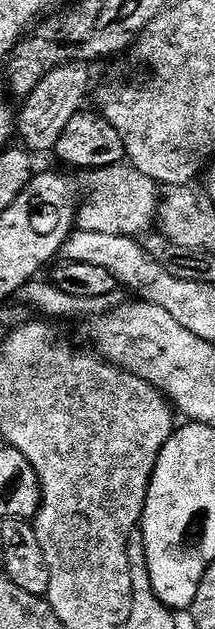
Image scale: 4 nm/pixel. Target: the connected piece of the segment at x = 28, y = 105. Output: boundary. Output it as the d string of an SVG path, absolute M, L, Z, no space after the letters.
M76 62L68 63L50 71L37 85L35 90L28 92L17 113L16 128L20 142L34 154L52 152L57 140L65 129L69 117L73 117L84 106L84 99L89 85L88 68L80 67Z

